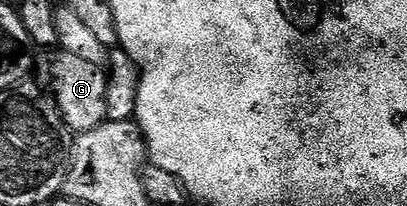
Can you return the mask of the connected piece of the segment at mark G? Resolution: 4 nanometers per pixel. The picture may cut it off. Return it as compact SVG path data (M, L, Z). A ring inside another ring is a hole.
M46 50L37 57L36 72L50 83L52 99L71 133L81 134L88 130L96 130L96 126L106 123L108 76L103 68L71 52Z

